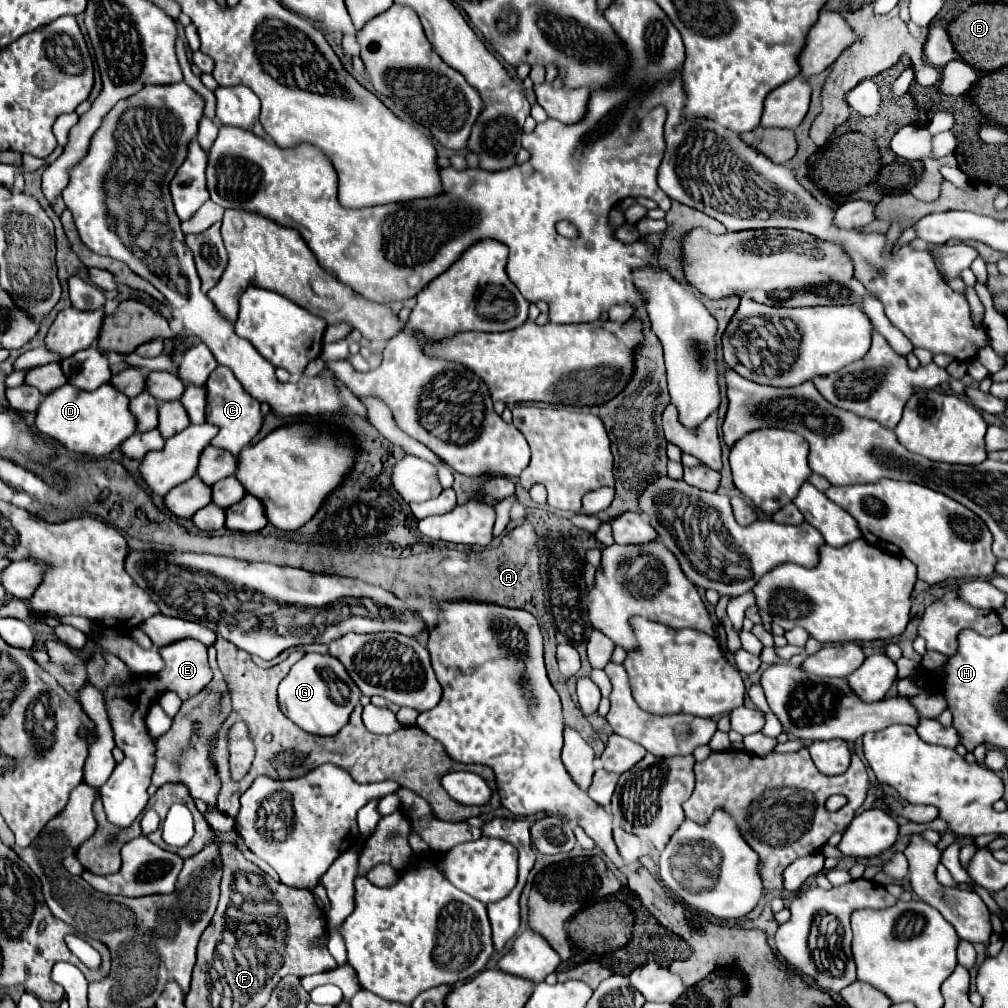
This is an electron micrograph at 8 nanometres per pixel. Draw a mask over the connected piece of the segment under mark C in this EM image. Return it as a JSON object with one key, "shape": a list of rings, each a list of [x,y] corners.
{"shape":[[[218,366],[210,374],[210,378],[206,382],[206,406],[208,406],[206,422],[218,428],[218,434],[210,444],[216,448],[222,448],[222,450],[228,450],[234,456],[238,456],[238,452],[244,446],[248,446],[248,442],[258,434],[258,430],[262,426],[260,404],[242,390],[242,384],[234,378],[234,374],[226,366]]]}

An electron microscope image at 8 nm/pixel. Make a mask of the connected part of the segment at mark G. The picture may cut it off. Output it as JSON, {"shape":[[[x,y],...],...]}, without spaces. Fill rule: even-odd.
{"shape":[[[306,654],[302,656],[288,672],[288,676],[280,682],[278,688],[278,704],[280,710],[298,724],[302,730],[318,736],[336,734],[346,722],[350,712],[360,700],[358,686],[350,680],[344,666],[330,658],[328,654]]]}

